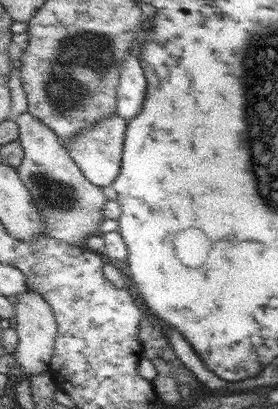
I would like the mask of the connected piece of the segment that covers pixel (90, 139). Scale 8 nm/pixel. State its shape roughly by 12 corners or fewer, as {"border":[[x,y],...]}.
{"border":[[104,117],[68,145],[95,185],[122,175],[129,122]]}

